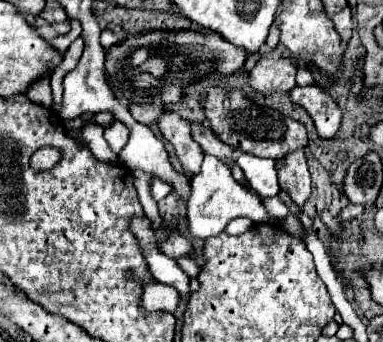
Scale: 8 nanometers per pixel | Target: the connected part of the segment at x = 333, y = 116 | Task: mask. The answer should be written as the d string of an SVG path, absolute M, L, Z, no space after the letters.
M296 86L294 90L290 90L290 98L292 102L300 104L302 108L306 108L306 112L312 114L320 138L336 136L336 132L340 130L342 112L328 92L324 92L318 86L308 86L308 88Z

